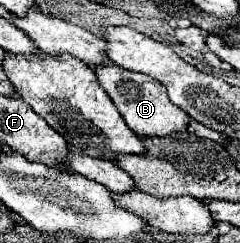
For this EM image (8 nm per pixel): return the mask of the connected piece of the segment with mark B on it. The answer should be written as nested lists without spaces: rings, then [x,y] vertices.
[[[111,61],[105,65],[93,67],[93,71],[95,71],[101,87],[109,93],[115,107],[123,115],[125,123],[139,137],[153,137],[153,135],[165,137],[165,135],[173,135],[173,133],[187,133],[187,127],[189,127],[187,113],[169,101],[167,89],[159,81],[155,81],[143,73],[127,71]]]

